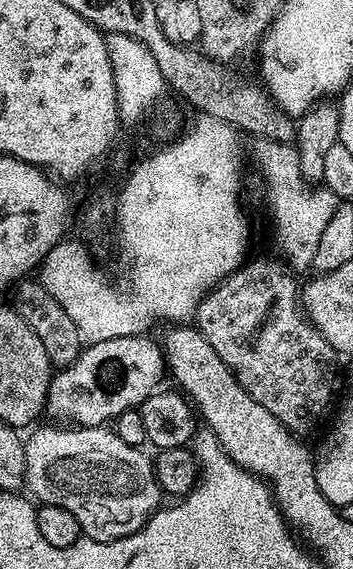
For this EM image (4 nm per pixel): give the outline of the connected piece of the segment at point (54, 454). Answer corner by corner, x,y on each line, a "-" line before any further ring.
36,427
24,441
26,451
26,475
24,483
27,492
40,505
66,507
74,519
78,519
83,536
95,541
117,541
138,531
161,508
162,490
156,481
153,458
144,454
143,448
118,439
108,427

